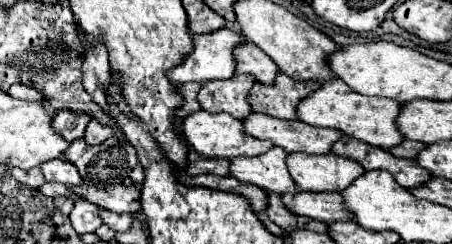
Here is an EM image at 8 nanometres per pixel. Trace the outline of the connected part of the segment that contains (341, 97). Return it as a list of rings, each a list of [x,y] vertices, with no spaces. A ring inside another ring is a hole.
[[[334,78],[334,80],[324,82],[320,86],[320,90],[316,90],[314,94],[310,94],[310,98],[306,98],[306,102],[298,104],[298,118],[306,124],[336,128],[336,130],[340,130],[340,132],[344,132],[356,140],[362,140],[362,142],[374,144],[378,148],[390,150],[404,140],[404,136],[400,134],[400,130],[396,126],[396,116],[398,116],[400,108],[402,106],[390,98],[362,96],[362,94],[354,92],[342,80]]]

